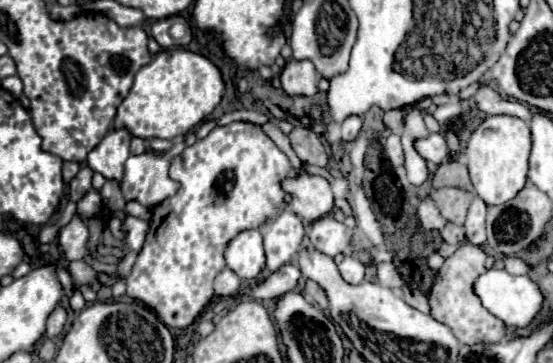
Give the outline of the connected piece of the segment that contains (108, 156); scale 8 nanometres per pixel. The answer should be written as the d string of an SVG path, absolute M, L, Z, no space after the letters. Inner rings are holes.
M110 130L104 140L88 154L86 162L92 172L102 174L106 180L122 182L124 162L130 156L130 136L124 130Z

